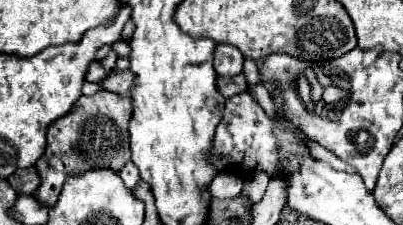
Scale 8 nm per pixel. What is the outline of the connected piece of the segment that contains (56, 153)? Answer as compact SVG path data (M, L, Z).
M97 91L91 97L81 97L69 115L51 123L47 129L47 147L43 157L37 161L37 171L41 177L39 189L33 193L43 205L53 207L61 193L61 187L69 175L85 173L89 169L113 169L121 171L121 167L129 161L129 133L127 125L133 115L133 105L129 97Z

